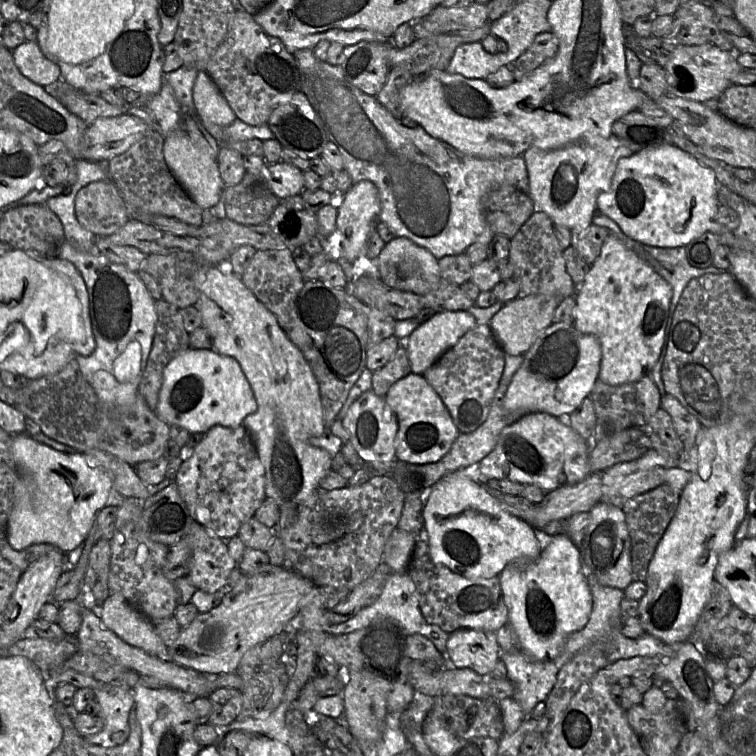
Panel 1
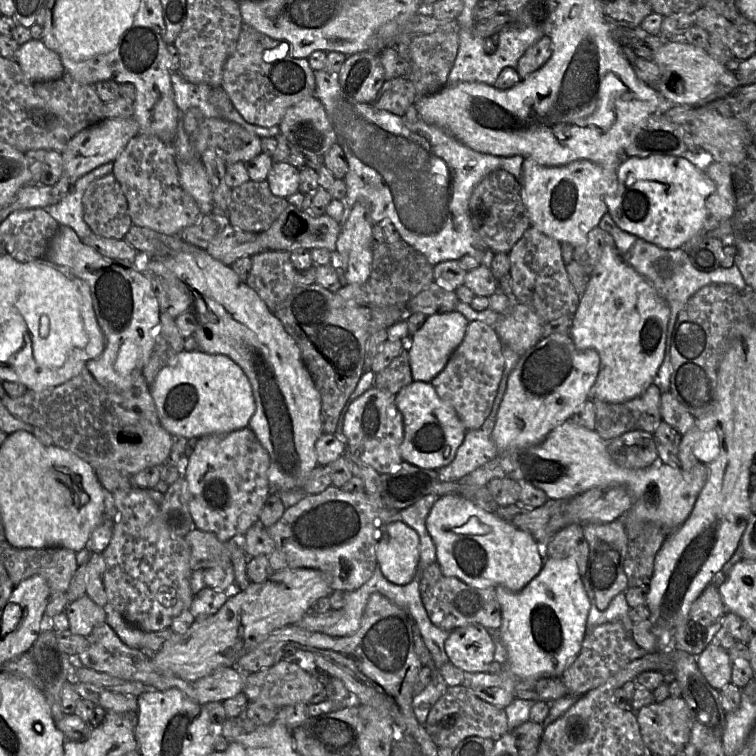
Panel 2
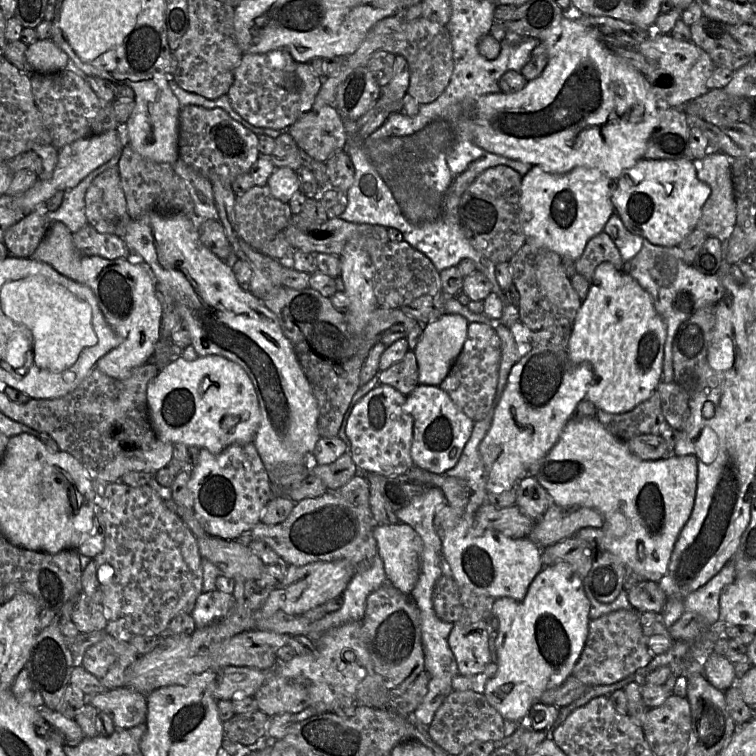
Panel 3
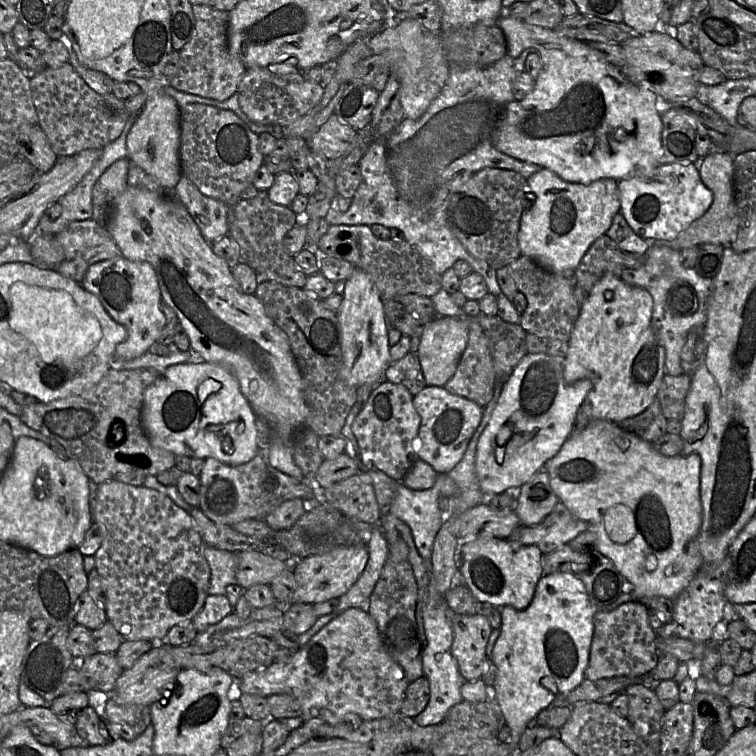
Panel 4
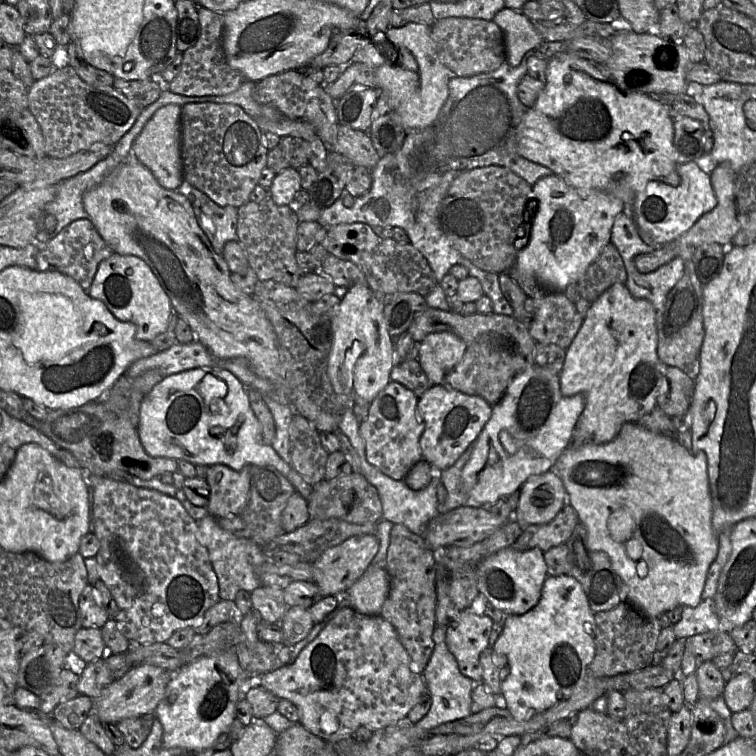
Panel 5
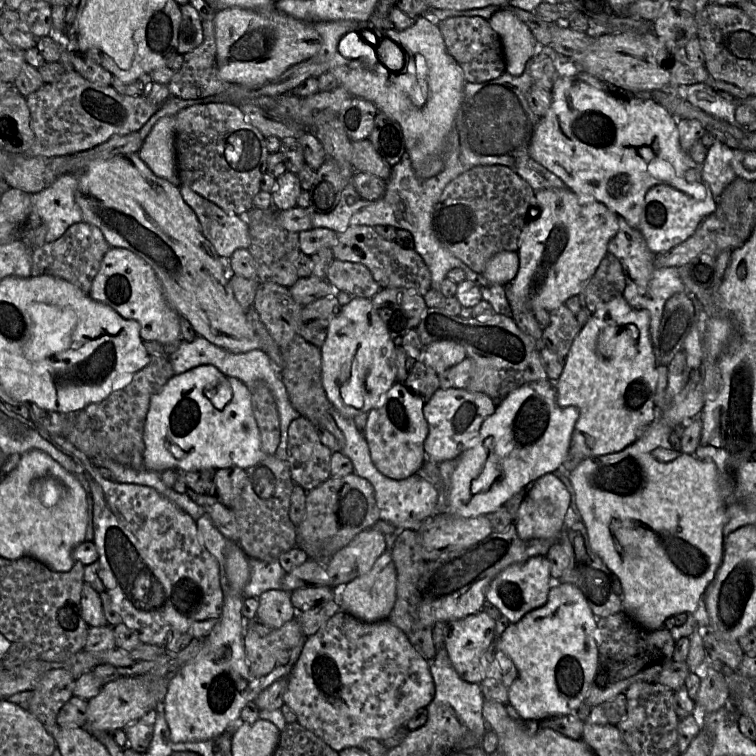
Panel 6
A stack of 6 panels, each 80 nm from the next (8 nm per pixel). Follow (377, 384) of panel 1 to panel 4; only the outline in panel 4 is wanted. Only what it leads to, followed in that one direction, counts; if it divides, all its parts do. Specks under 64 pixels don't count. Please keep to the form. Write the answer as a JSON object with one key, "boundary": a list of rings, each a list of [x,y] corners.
{"boundary":[[[411,352],[390,364],[382,380],[405,386],[413,396],[427,386],[417,354]]]}

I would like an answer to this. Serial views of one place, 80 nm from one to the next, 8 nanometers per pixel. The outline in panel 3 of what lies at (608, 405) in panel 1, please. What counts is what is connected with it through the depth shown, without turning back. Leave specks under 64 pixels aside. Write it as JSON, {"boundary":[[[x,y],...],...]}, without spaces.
{"boundary":[[[657,390],[628,412],[612,414],[597,409],[595,418],[611,434],[624,441],[639,435],[659,435],[661,425],[665,422]]]}

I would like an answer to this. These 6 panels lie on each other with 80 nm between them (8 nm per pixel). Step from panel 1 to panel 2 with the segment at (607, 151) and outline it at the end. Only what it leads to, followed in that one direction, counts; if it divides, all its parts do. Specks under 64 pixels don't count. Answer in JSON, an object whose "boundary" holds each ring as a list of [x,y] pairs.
{"boundary":[[[524,157],[522,198],[530,224],[545,235],[573,247],[584,245],[588,233],[607,213],[605,198],[618,189],[617,168],[589,160],[577,160],[564,166],[547,167]]]}

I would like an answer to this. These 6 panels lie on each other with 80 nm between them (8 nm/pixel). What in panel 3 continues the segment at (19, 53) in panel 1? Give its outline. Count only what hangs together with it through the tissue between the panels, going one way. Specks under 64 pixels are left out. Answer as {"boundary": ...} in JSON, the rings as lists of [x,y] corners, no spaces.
{"boundary":[[[51,39],[28,45],[26,58],[32,73],[54,73],[71,67],[69,56]]]}

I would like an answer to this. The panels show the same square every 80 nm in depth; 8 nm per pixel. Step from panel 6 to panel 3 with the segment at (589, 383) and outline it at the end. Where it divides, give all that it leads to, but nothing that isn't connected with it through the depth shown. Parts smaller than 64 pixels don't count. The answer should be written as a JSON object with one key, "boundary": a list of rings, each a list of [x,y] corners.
{"boundary":[[[609,262],[599,264],[590,282],[589,291],[582,301],[572,324],[567,354],[573,364],[591,366],[595,379],[586,398],[596,409],[612,414],[625,413],[648,399],[662,380],[666,326],[654,308],[652,297],[640,284],[623,270]]]}

